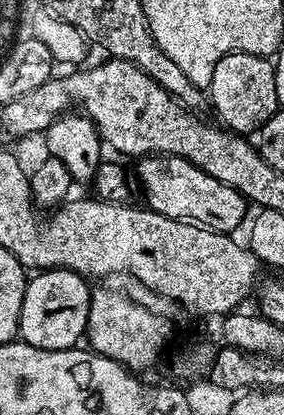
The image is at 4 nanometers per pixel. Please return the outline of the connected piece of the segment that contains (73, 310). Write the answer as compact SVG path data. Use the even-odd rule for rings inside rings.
M46 269L32 274L25 282L20 340L47 351L71 349L86 336L89 327L91 285L70 269Z

